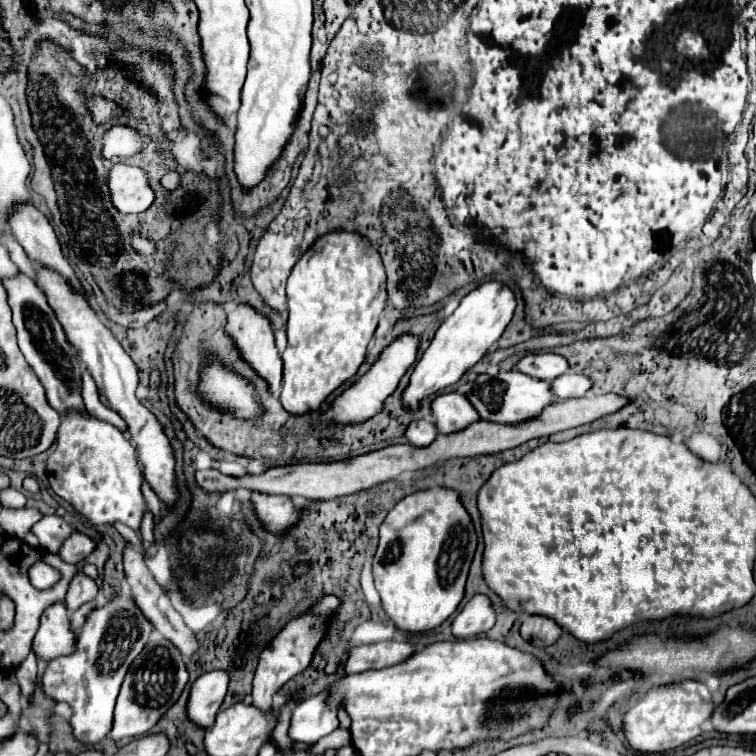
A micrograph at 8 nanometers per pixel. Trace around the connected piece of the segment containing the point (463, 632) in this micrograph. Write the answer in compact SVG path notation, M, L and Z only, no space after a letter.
M477 593L455 617L453 621L453 635L457 639L471 639L495 625L495 609L487 595Z

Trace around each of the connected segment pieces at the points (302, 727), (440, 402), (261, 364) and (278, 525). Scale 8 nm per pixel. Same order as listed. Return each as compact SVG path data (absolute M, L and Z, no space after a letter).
M323 691L299 703L291 715L291 729L289 735L293 741L317 743L321 737L333 733L339 727L337 709L327 705L329 693Z
M443 393L431 401L431 415L439 433L455 433L477 421L477 411L461 393Z
M239 303L229 311L227 317L227 333L237 341L237 347L241 349L243 357L249 361L249 365L269 383L271 391L275 397L279 397L279 383L281 383L281 369L283 369L283 361L279 357L277 345L275 345L275 337L273 337L273 327L271 321L261 315L255 307L251 307L249 303Z
M253 491L251 501L255 505L259 519L275 535L281 535L289 527L293 527L301 515L301 509L285 495L267 495L267 493Z

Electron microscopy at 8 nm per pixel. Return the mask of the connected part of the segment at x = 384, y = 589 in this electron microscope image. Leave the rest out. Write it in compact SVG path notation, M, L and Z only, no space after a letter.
M431 487L403 497L381 523L379 549L373 559L375 587L381 595L381 605L389 615L389 619L401 631L411 631L411 633L429 631L441 625L449 615L455 613L457 605L463 599L465 581L475 549L477 549L475 527L471 523L471 515L463 507L461 497L455 489Z

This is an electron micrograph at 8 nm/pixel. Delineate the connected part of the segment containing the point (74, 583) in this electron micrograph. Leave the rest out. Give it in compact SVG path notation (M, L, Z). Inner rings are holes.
M77 571L67 589L67 597L65 597L67 609L69 611L79 609L83 605L83 601L91 601L91 599L95 599L95 595L97 595L97 583L91 577L87 577L85 573Z

